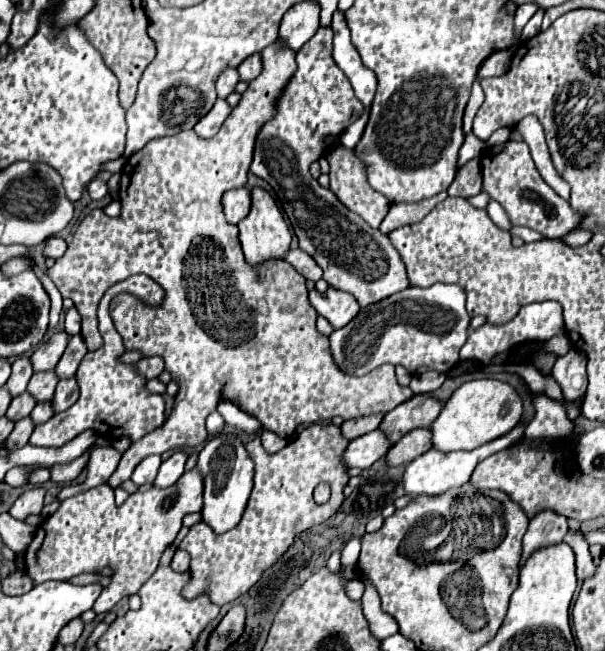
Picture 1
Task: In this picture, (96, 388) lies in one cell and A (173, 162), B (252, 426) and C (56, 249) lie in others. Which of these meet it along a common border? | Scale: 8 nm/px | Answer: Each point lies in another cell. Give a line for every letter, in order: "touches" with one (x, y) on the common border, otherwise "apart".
A: touches (106, 291)
B: apart
C: apart

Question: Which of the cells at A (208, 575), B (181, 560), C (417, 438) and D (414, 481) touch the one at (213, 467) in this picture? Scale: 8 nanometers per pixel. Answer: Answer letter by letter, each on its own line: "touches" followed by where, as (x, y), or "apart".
A: touches (247, 499)
B: apart
C: apart
D: apart

